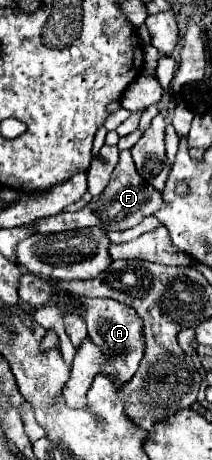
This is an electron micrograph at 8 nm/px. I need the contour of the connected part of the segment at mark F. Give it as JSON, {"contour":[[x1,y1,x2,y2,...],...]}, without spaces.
{"contour":[[130,151,120,153,120,161,112,173,112,181,106,187,106,191,94,201,94,207,100,205,100,209,92,209,90,205,86,209,80,209,76,213,58,213,52,217,36,219,34,229,38,233,56,233,56,231,74,231,74,229,84,229,84,227,100,227,104,231,124,231,130,227,136,227,144,217,154,215,158,209,164,207,164,197,160,191,154,187,148,187,148,183,138,175]]}

